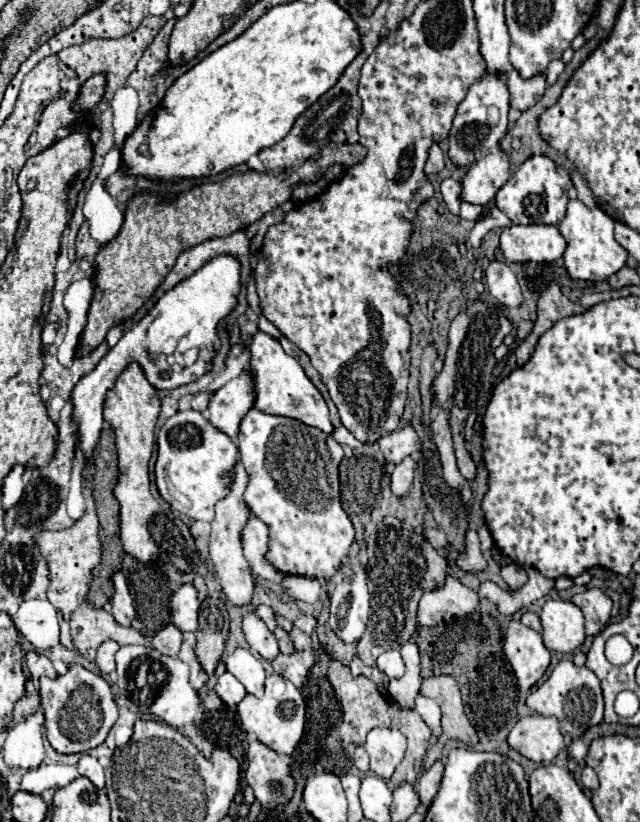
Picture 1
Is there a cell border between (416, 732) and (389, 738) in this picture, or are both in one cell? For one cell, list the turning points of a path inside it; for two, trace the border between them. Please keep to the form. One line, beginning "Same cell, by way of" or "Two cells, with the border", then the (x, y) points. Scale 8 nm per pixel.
Two cells, with the border (363, 745), (366, 742), (368, 733), (375, 728), (398, 729), (407, 737), (407, 749), (404, 758), (388, 782)

